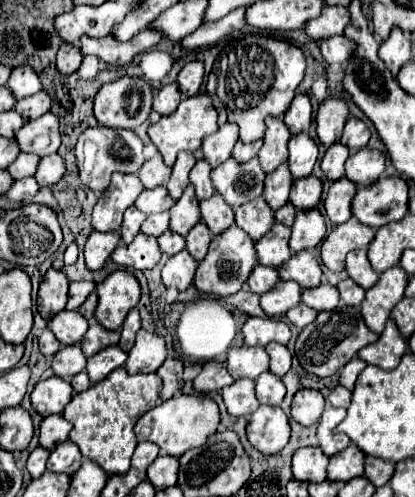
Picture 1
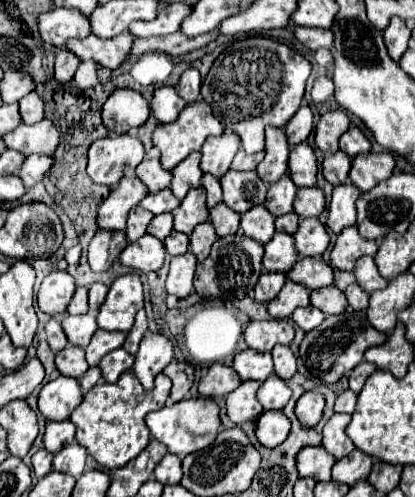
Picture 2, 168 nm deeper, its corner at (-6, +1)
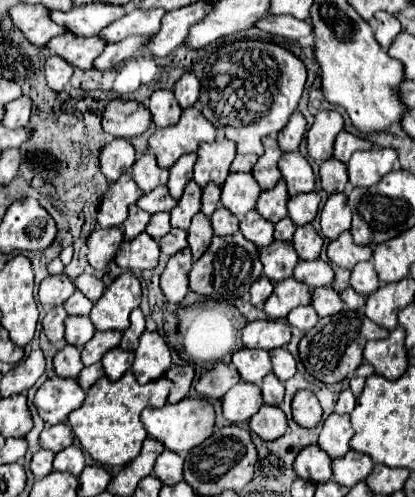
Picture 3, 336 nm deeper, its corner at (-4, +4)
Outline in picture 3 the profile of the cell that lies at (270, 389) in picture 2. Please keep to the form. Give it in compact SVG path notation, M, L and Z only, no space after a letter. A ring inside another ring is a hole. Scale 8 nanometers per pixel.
M272 372L260 382L260 388L262 388L262 398L266 404L280 406L282 398L284 398L284 384Z

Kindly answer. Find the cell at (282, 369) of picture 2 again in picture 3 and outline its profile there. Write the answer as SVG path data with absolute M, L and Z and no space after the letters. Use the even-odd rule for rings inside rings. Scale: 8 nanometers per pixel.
M276 348L270 350L270 358L272 358L272 366L274 366L274 374L284 382L288 378L292 378L296 374L296 360L294 356L286 350L286 348Z

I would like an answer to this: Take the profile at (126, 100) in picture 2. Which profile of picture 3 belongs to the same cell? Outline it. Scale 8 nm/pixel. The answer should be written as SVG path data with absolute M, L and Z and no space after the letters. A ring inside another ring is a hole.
M110 100L102 116L104 132L114 138L134 138L142 134L150 122L150 110L136 100Z

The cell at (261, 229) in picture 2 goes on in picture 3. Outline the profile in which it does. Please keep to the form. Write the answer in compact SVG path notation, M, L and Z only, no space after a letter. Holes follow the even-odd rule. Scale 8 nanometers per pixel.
M256 210L248 212L242 220L240 220L240 232L250 240L254 242L258 248L264 248L268 246L274 238L274 224L264 220Z

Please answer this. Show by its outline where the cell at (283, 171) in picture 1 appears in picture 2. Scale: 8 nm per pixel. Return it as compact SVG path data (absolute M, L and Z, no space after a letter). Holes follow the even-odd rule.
M288 173L272 183L268 187L268 197L266 197L266 209L272 211L274 217L280 217L280 215L286 215L292 211L292 201L294 201L294 195L296 195L296 185L292 183L292 179L288 177Z

